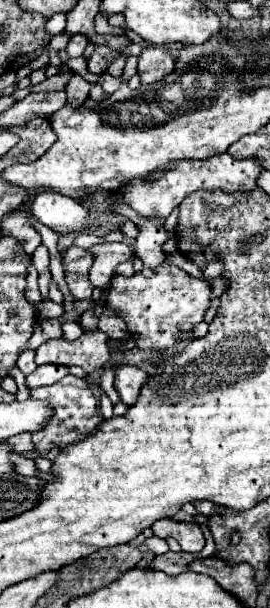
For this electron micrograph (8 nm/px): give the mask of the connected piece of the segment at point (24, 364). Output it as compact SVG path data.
M23 351L17 359L17 367L23 371L23 375L29 375L37 369L35 365L35 351Z

